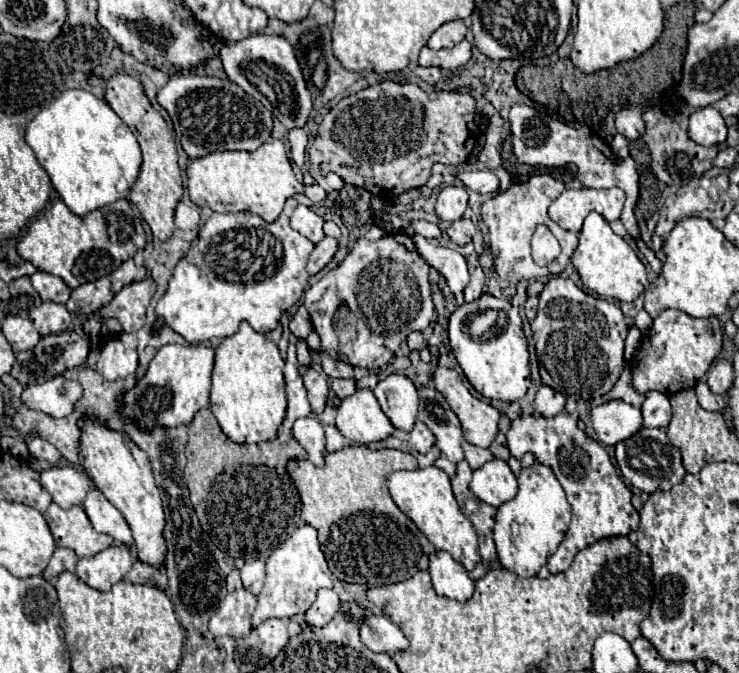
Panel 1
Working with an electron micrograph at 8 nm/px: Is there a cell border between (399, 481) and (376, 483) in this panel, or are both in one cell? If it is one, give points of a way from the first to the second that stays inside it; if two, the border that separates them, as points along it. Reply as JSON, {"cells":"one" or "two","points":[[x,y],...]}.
{"cells":"two","points":[[419,469],[394,472],[388,476],[387,485],[395,506],[398,506],[416,524],[426,535],[426,538],[434,545],[436,551]]}

